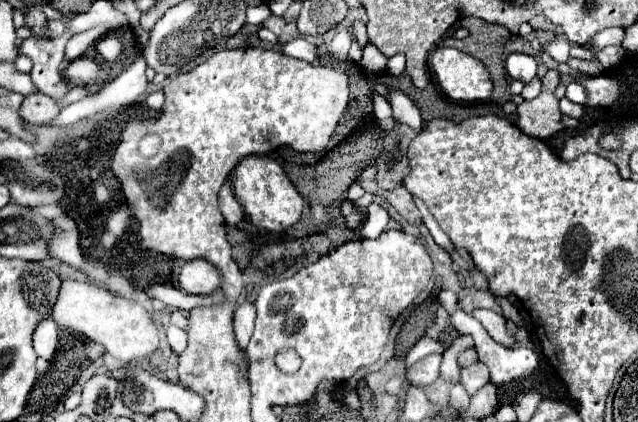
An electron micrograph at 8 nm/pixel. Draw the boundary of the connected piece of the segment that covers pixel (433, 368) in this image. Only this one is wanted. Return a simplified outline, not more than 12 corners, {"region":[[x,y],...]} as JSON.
{"region":[[442,354],[418,360],[406,370],[412,386],[430,386],[438,378]]}

